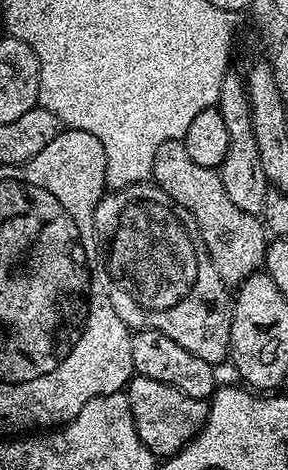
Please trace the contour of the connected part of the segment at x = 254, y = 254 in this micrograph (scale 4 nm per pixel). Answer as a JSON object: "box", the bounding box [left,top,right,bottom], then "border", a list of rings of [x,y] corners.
{"box":[151,140,269,287],"border":[[[182,140],[166,141],[157,147],[151,177],[154,184],[165,190],[174,201],[181,203],[181,207],[191,210],[201,231],[201,239],[209,251],[209,259],[213,259],[217,275],[221,275],[228,287],[242,285],[247,277],[264,268],[263,260],[269,244],[269,233],[264,222],[256,214],[241,211],[241,207],[229,199],[218,172],[196,163],[189,151],[185,151]]]}

